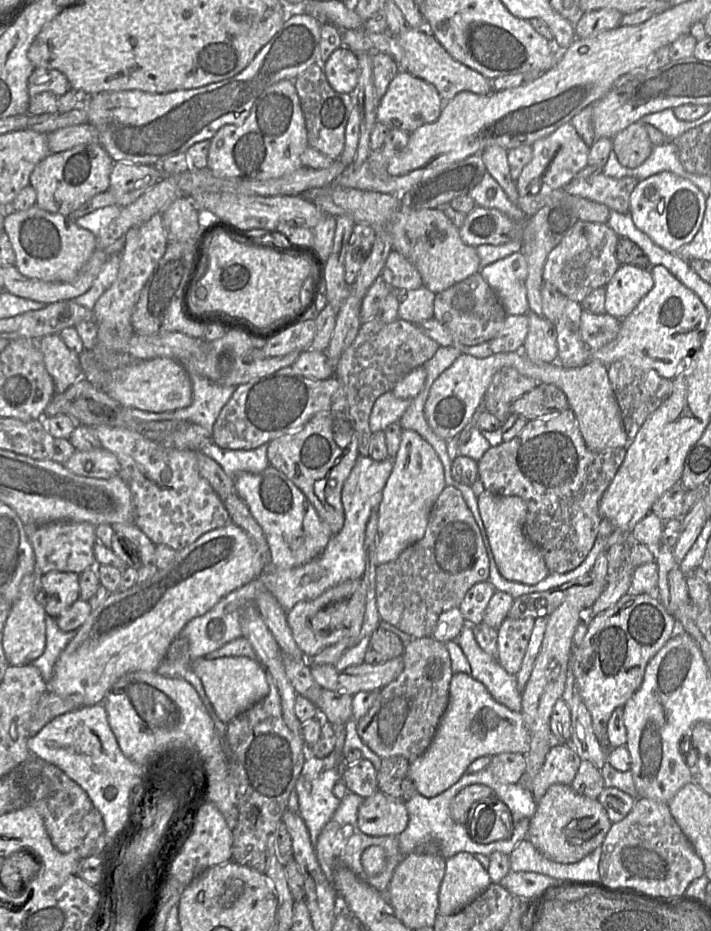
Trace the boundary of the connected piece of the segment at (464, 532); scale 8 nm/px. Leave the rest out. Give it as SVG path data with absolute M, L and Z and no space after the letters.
M446 485L431 509L424 537L396 560L376 568L380 620L413 638L431 637L439 616L458 608L472 586L488 581L489 572L479 527L460 491Z

